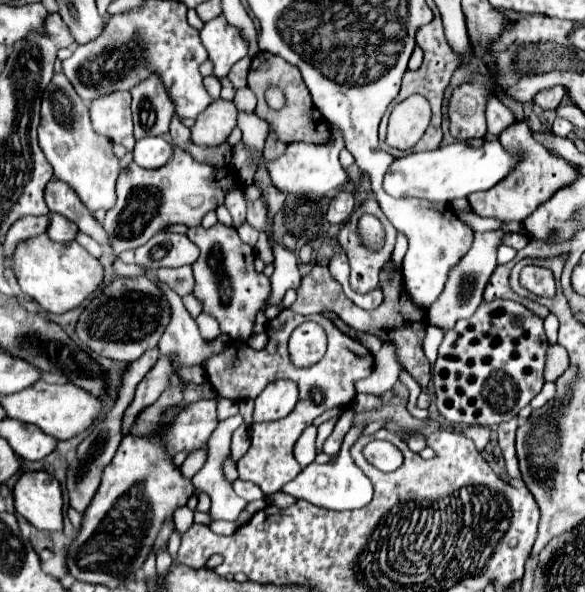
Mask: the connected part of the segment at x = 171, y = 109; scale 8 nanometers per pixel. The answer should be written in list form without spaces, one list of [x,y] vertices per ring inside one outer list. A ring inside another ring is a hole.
[[[149,75],[139,85],[131,87],[133,95],[133,123],[135,123],[135,139],[143,139],[147,135],[165,137],[169,133],[169,121],[175,113],[175,105],[167,93],[167,87],[159,79],[159,75]]]

